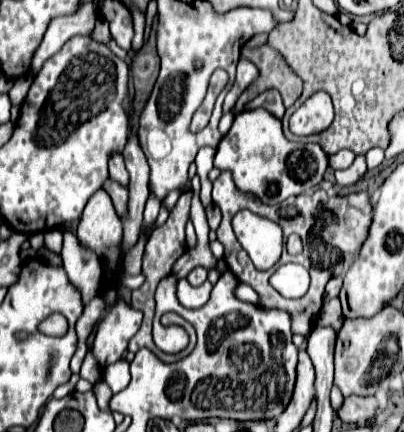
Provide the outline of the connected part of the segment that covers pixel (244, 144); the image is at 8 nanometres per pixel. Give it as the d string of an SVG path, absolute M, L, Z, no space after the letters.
M266 109L242 111L236 115L232 129L222 137L214 165L232 171L234 183L244 193L254 193L266 205L278 205L292 195L316 187L328 167L328 155L316 143L292 143L282 135L280 121Z

